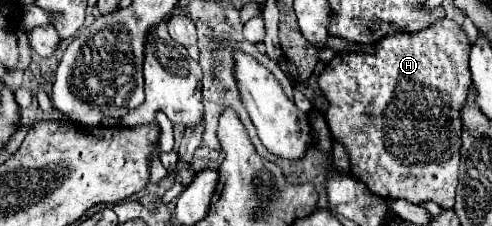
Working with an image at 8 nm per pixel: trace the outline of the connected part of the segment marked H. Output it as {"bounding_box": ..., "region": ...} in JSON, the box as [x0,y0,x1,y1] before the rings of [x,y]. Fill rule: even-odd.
{"bounding_box":[318,19,472,209],"region":[[[440,19],[426,27],[424,31],[394,31],[392,35],[386,35],[380,39],[376,53],[358,53],[358,51],[348,51],[348,53],[336,53],[336,57],[326,65],[326,69],[318,77],[318,85],[328,99],[330,107],[326,111],[326,121],[328,127],[334,135],[334,139],[340,139],[348,153],[350,153],[350,171],[360,177],[368,189],[372,189],[376,195],[382,199],[406,199],[410,203],[422,203],[422,201],[434,201],[442,209],[452,209],[454,207],[454,195],[456,195],[456,185],[458,185],[458,161],[460,161],[460,147],[458,147],[458,137],[462,131],[460,119],[460,107],[464,105],[464,95],[468,93],[468,87],[472,83],[470,79],[470,67],[468,67],[468,53],[470,53],[470,41],[460,29],[450,19]]]}

